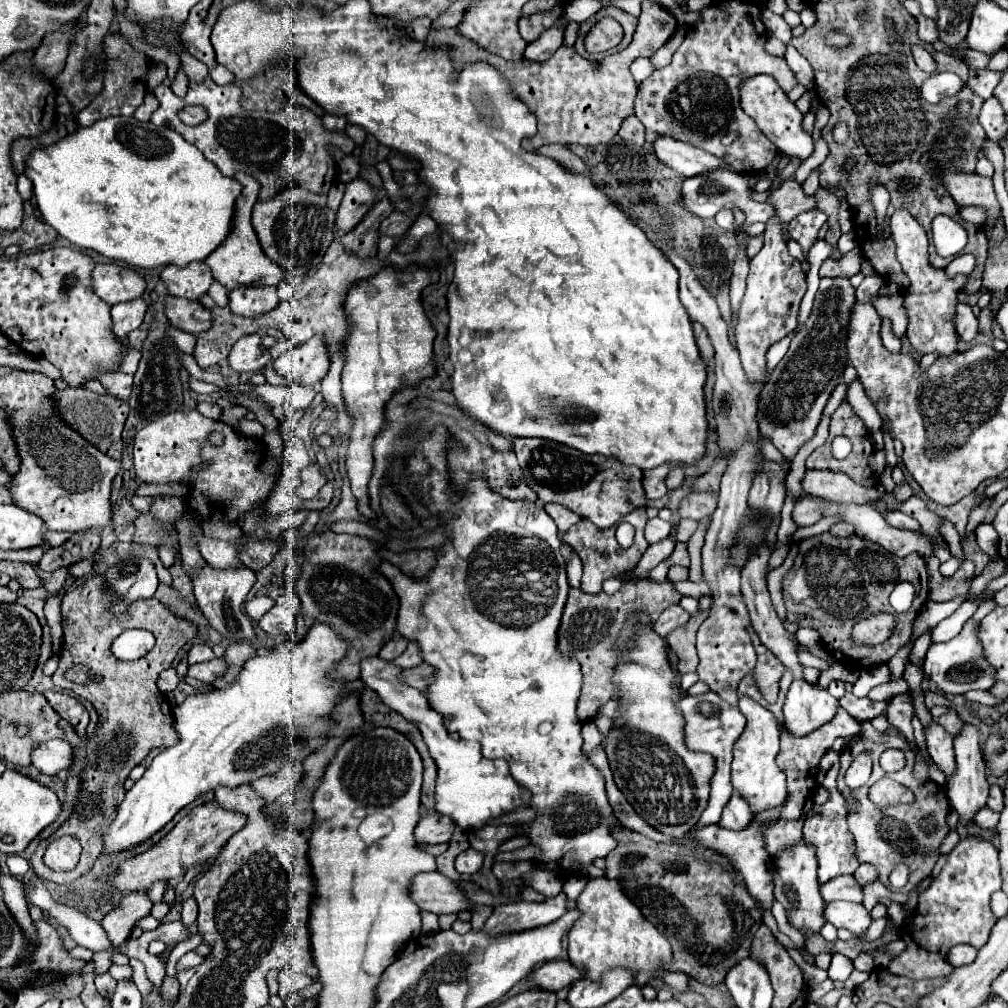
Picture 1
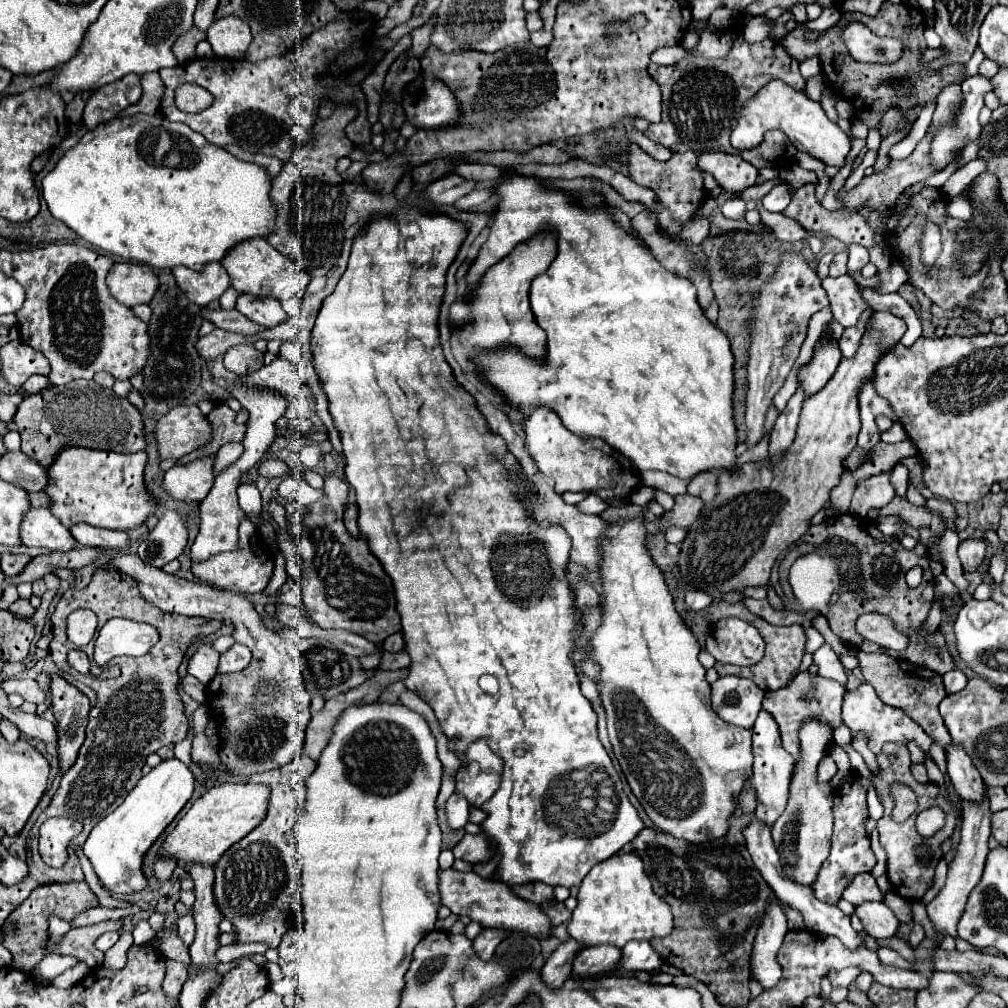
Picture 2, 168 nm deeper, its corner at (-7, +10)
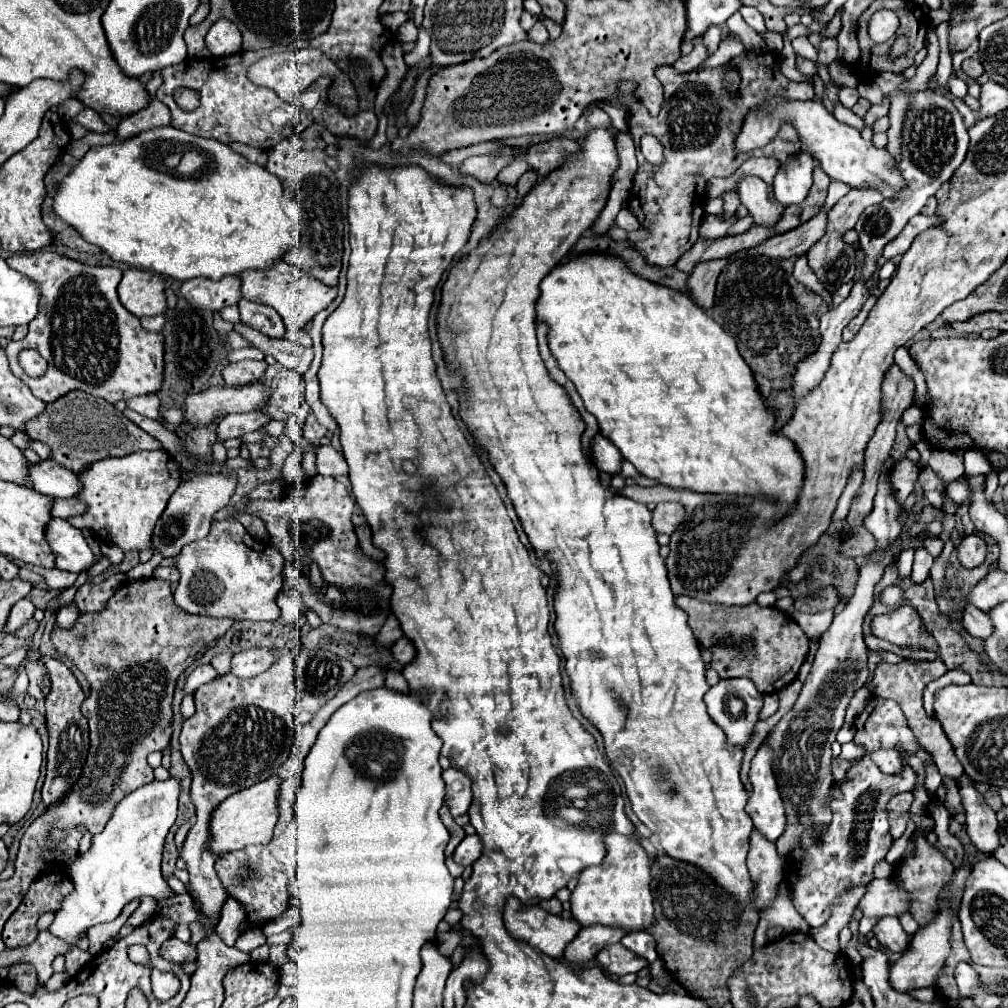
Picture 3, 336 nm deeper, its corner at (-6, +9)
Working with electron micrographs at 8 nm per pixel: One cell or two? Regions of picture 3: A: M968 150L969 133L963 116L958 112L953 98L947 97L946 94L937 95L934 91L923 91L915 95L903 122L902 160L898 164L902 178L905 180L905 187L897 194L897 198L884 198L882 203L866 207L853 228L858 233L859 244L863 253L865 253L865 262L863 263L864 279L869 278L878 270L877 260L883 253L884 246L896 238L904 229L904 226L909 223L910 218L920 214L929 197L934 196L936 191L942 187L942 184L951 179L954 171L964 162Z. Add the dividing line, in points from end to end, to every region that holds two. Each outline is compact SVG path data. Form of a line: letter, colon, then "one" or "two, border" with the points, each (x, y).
A: one

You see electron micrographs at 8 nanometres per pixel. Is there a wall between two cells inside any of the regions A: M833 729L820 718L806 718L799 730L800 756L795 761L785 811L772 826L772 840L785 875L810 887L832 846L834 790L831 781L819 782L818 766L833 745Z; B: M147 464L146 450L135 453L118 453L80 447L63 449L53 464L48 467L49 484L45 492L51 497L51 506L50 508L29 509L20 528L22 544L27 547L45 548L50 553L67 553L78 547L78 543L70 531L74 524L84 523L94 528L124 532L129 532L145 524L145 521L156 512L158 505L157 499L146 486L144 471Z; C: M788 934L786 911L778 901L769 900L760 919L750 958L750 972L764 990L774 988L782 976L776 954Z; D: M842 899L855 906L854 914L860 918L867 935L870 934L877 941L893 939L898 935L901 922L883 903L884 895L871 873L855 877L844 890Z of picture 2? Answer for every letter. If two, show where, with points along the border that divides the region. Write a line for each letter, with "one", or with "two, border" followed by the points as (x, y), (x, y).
A: one
B: two, border (50, 508), (50, 511), (69, 529)
C: one
D: two, border (882, 901), (865, 901), (855, 907)

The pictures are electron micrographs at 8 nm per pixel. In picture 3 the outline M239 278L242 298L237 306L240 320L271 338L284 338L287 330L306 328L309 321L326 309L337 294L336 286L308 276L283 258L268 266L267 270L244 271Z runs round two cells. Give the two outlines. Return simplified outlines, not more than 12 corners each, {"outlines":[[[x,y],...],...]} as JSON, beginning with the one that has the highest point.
{"outlines":[[[283,258],[239,276],[242,298],[306,328],[337,294]],[[241,298],[240,320],[271,338],[284,338],[276,310]]]}

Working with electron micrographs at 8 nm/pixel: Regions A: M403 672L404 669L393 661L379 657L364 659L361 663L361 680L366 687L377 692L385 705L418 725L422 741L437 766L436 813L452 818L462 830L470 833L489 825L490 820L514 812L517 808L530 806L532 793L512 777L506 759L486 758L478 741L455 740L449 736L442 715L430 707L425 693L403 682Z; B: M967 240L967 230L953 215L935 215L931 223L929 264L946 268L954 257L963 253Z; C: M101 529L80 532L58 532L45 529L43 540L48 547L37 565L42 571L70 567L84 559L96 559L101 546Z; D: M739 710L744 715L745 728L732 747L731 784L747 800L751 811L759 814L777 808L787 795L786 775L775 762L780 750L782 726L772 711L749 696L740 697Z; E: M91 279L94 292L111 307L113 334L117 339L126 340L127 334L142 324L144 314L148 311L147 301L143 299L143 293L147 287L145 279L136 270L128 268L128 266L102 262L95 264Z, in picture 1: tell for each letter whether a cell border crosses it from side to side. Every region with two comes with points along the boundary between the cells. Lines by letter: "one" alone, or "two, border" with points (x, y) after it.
A: one
B: two, border (930, 239), (932, 246), (939, 255), (953, 257)
C: two, border (71, 533), (67, 539), (57, 546), (48, 546)
D: one
E: two, border (142, 297), (119, 301), (111, 307)

